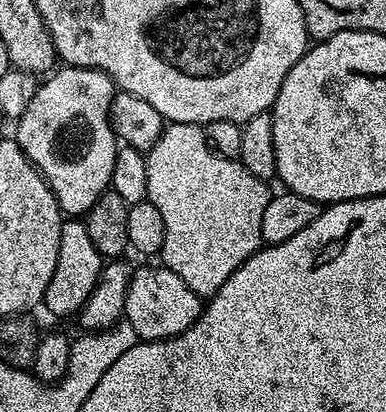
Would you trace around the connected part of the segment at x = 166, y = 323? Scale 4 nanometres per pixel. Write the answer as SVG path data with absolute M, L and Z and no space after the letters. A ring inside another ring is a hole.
M164 266L156 267L134 267L127 286L123 316L135 330L138 341L166 340L183 334L199 318L203 307L202 297L196 296L179 274Z

